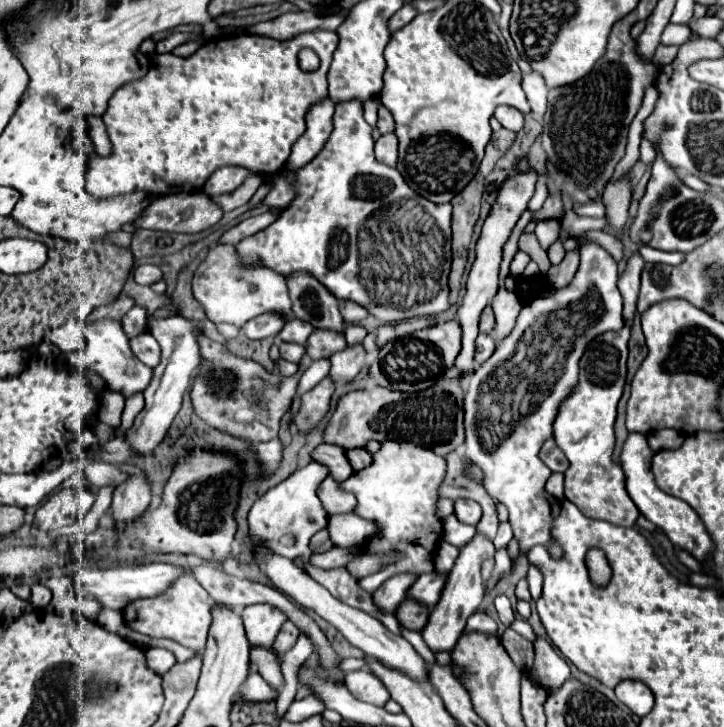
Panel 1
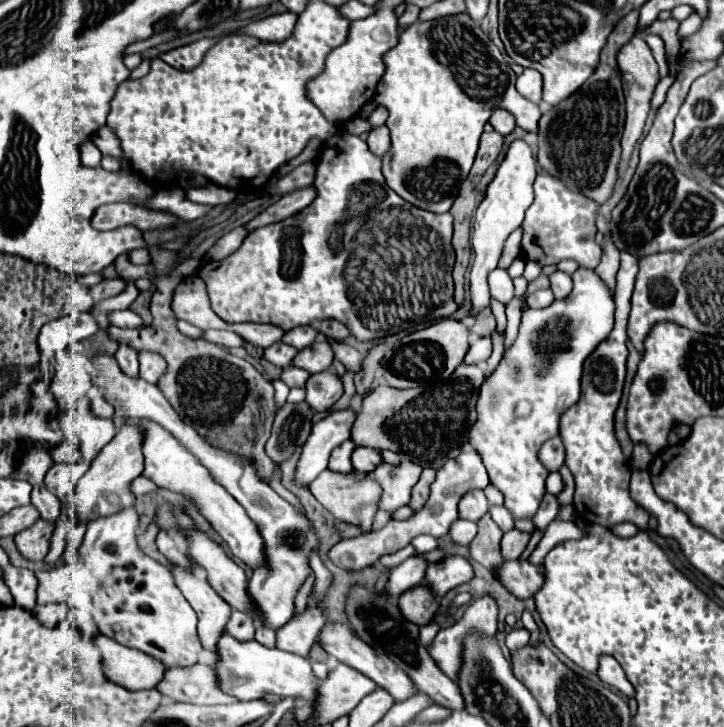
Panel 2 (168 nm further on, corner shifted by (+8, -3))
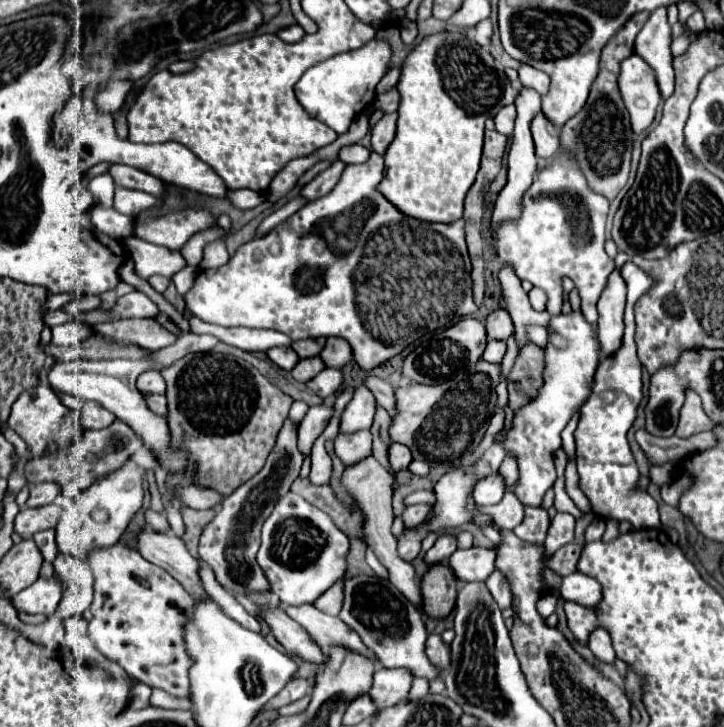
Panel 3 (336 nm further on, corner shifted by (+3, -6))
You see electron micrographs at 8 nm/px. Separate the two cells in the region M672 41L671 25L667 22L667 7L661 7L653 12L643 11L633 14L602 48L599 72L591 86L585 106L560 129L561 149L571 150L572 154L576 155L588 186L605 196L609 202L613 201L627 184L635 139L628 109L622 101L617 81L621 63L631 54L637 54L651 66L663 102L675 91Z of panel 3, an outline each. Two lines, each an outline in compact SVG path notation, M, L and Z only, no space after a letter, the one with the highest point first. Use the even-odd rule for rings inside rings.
M667 7L651 12L649 20L634 41L635 54L653 70L662 102L670 98L675 91L672 41L671 25L667 22Z
M650 11L633 14L624 26L609 38L602 48L599 72L591 86L585 106L560 129L561 149L571 150L572 154L576 155L588 186L591 186L591 190L595 190L596 193L605 196L609 202L613 201L627 184L635 139L628 109L622 101L617 80L622 61L629 58L631 54L635 54L635 38L650 16Z

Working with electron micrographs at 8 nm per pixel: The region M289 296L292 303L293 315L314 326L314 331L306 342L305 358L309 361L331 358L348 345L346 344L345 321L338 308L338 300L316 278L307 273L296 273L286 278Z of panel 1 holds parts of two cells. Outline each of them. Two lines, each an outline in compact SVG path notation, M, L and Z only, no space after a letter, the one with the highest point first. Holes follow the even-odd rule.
M296 273L286 278L293 315L314 326L343 333L345 321L338 308L338 300L316 278Z
M314 329L306 342L305 358L309 361L331 358L348 347L344 333L325 329Z

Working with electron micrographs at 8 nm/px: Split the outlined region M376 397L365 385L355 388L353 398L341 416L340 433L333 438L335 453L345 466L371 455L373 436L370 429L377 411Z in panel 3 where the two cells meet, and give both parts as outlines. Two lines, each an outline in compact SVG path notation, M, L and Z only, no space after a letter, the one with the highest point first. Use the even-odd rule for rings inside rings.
M365 385L356 387L353 392L352 400L350 400L342 413L340 432L354 433L358 430L371 428L377 411L377 406L379 406L379 404L377 404L376 397L368 387Z
M370 429L358 430L354 433L340 432L333 440L336 455L347 467L371 455L373 436Z

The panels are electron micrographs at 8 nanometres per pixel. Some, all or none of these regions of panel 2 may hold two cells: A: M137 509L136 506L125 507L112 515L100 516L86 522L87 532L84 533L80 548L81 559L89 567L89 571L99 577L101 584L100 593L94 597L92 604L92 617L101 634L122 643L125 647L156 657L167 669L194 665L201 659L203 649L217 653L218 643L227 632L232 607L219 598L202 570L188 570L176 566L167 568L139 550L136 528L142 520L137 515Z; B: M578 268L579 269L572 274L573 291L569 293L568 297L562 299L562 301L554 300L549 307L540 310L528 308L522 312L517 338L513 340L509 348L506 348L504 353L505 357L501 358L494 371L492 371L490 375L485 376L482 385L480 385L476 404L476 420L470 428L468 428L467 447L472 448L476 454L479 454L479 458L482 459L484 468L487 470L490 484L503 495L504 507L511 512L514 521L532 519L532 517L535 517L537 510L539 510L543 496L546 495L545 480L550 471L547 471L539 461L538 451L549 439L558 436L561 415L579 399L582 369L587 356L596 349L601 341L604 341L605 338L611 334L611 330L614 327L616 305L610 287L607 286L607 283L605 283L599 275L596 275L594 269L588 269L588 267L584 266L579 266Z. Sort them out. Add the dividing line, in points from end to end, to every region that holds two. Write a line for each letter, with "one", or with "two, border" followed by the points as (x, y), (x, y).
A: two, border (170, 568), (178, 589), (196, 615), (197, 636), (204, 648)
B: one

